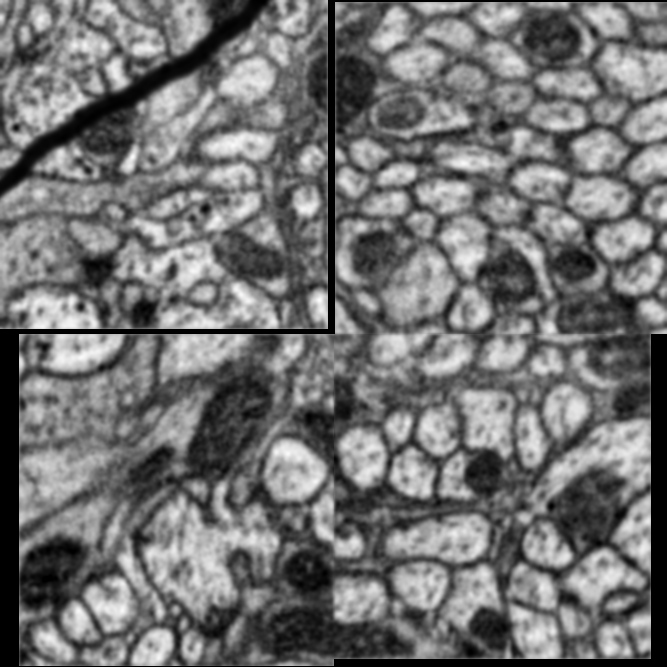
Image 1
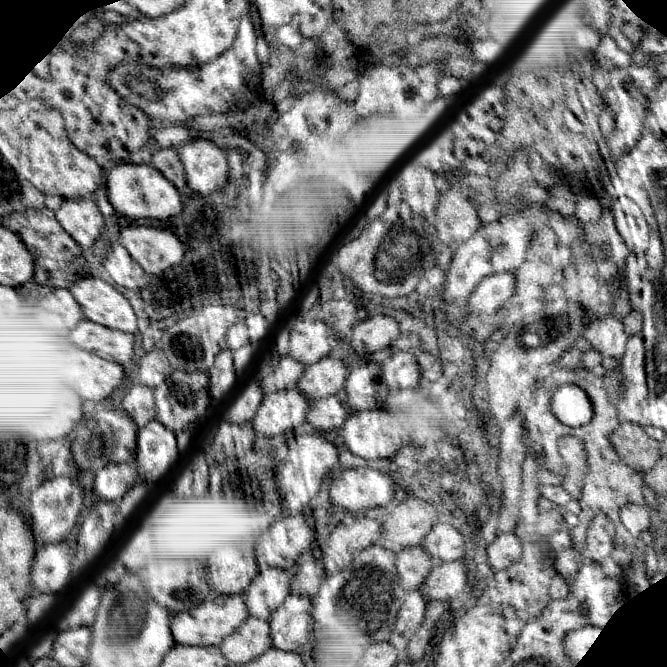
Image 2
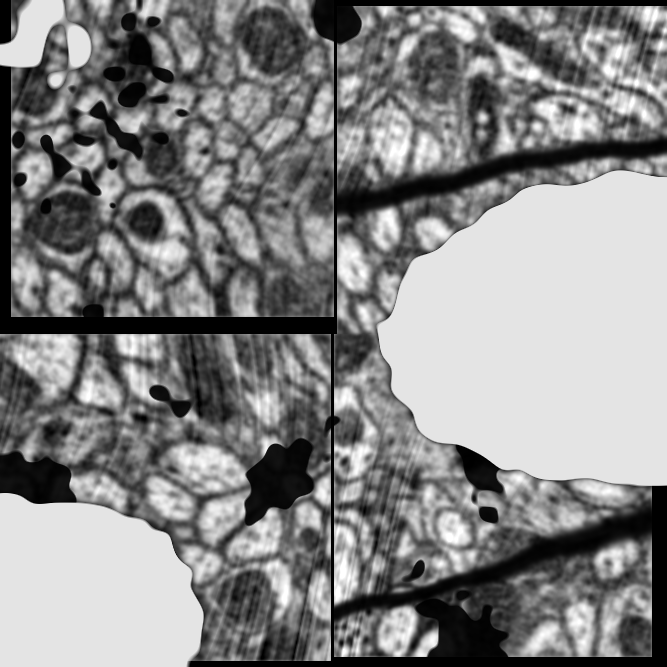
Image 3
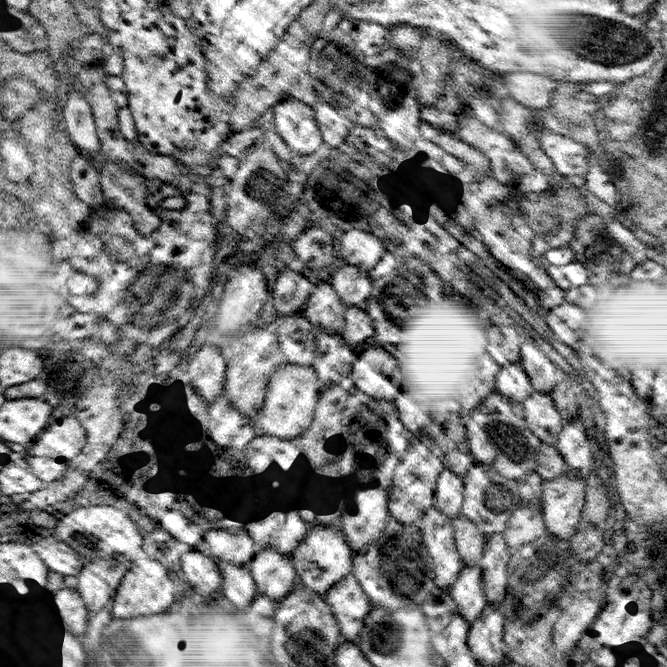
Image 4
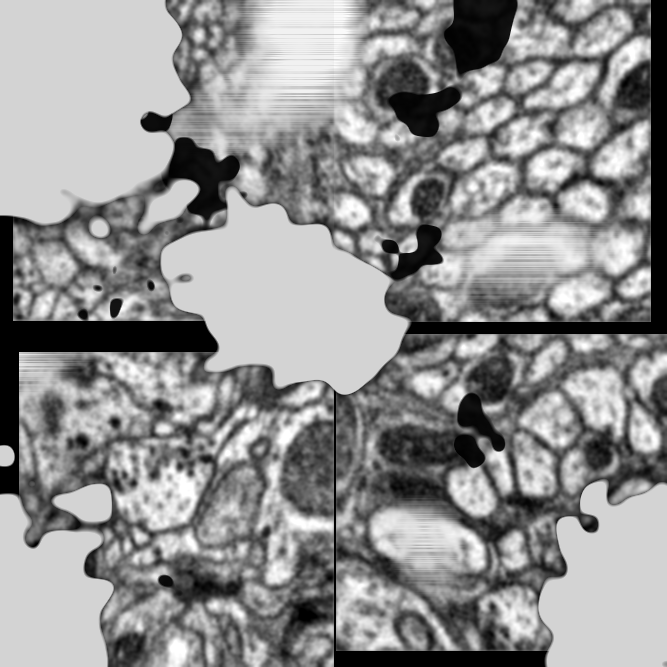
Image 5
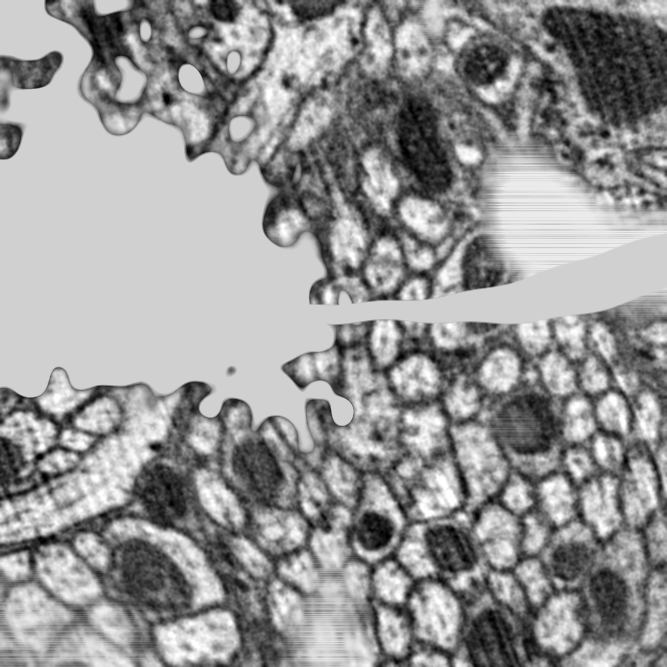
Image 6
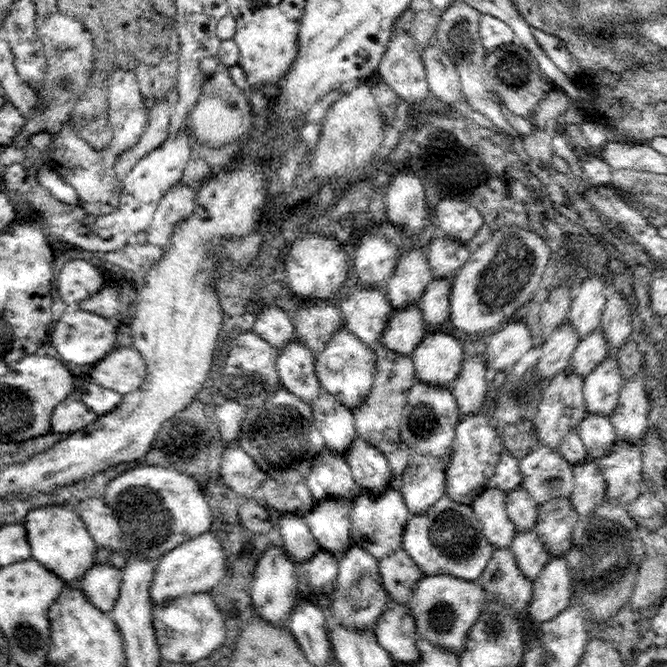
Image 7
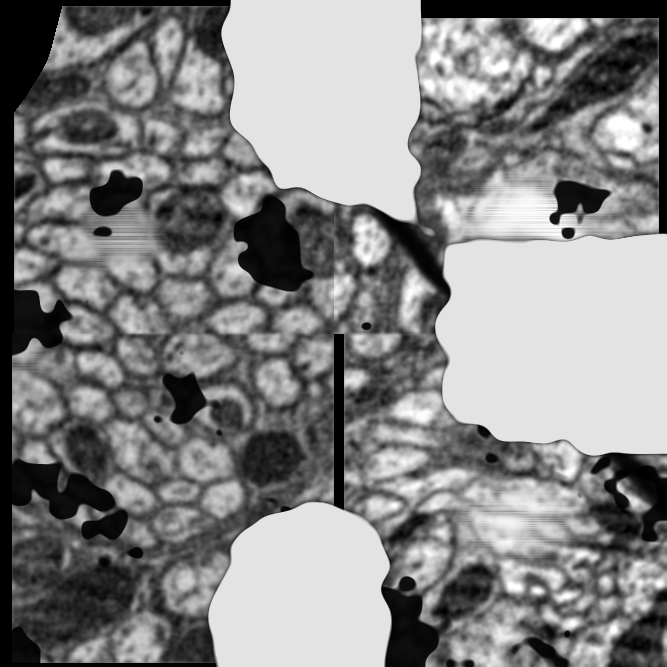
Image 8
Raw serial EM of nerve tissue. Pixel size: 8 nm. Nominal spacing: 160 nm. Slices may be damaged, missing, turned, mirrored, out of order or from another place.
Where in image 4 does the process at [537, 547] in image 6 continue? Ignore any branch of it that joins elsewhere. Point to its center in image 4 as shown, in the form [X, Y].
[471, 542]

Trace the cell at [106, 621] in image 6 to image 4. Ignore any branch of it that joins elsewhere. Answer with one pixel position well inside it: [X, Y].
[68, 606]

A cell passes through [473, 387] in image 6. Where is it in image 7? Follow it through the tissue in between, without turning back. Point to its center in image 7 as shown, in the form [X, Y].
[469, 388]

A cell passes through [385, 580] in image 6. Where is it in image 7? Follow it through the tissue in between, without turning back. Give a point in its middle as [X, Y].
[400, 574]

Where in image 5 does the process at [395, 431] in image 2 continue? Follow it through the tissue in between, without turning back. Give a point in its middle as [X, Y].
[351, 212]

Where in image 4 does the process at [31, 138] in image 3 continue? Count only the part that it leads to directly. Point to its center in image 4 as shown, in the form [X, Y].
[286, 529]

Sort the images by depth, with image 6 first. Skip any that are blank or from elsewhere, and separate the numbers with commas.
6, 7, 4, 3, 2, 5, 8, 1

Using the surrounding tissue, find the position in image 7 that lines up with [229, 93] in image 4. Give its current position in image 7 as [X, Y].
[342, 47]

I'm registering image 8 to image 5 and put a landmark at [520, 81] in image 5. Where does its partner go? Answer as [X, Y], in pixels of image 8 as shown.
[75, 386]

